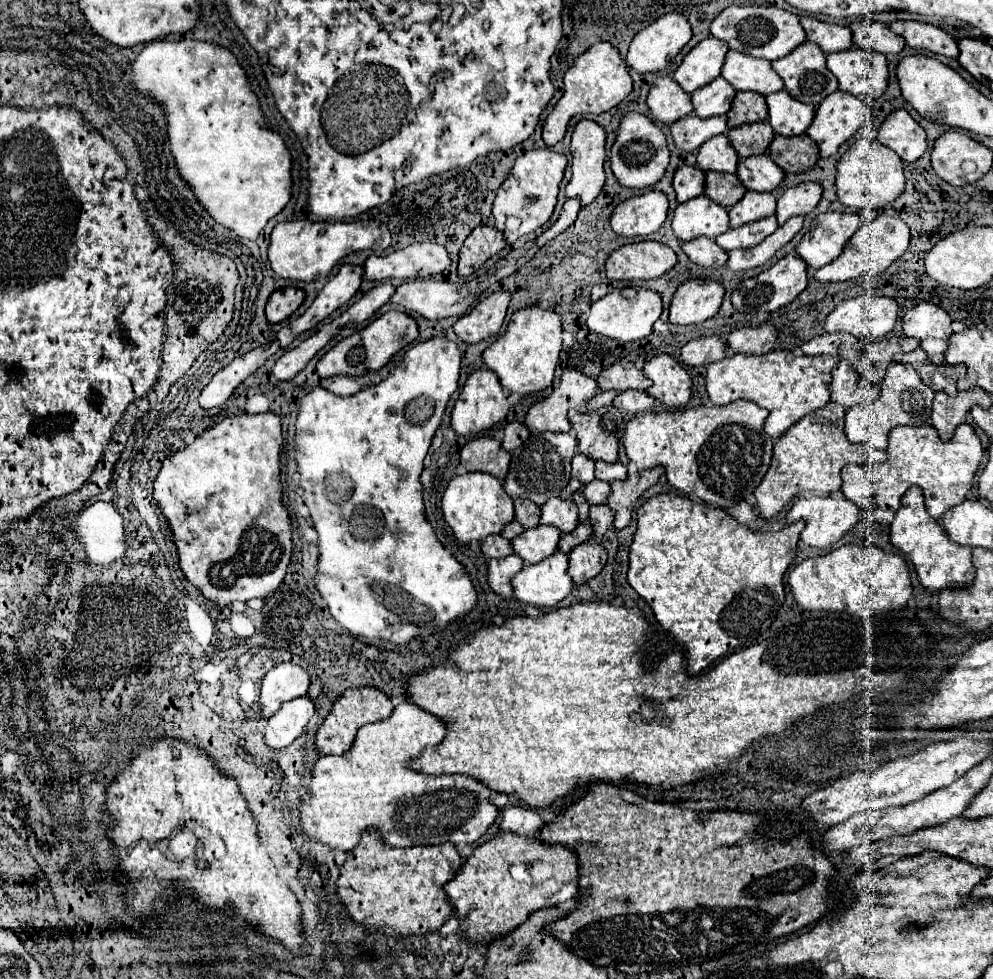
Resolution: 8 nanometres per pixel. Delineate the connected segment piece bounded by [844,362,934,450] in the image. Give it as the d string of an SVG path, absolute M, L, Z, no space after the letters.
M892 362L886 370L886 376L882 380L882 394L876 402L870 404L856 404L846 412L846 424L844 432L850 442L856 444L868 444L878 450L888 448L888 432L896 426L924 426L930 424L932 414L932 400L934 390L928 388L916 370L910 364Z

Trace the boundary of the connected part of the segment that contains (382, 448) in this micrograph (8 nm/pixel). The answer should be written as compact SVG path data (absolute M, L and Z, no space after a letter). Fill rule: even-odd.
M430 338L424 342L414 344L404 360L396 366L396 370L382 380L376 386L368 386L366 390L360 390L354 396L336 396L320 386L312 388L300 404L298 410L298 420L296 420L296 438L294 438L294 454L296 454L296 464L298 464L298 474L300 474L300 488L302 488L302 498L304 504L310 510L310 518L314 522L314 530L318 534L318 550L320 550L320 558L318 558L318 576L314 576L314 584L320 592L320 596L324 598L330 614L334 616L334 620L344 626L346 630L350 630L354 636L362 636L362 638L384 638L390 642L408 642L416 636L428 636L432 632L442 630L448 622L452 622L454 618L460 618L464 614L468 614L474 604L476 604L476 590L470 582L470 576L466 574L464 566L436 540L436 534L430 526L430 522L424 516L424 502L422 502L422 484L420 484L420 472L424 470L424 458L428 454L430 442L434 432L438 430L440 422L442 422L442 414L446 410L446 404L450 400L450 396L458 390L458 372L460 372L460 350L456 346L456 342L446 340L446 338Z

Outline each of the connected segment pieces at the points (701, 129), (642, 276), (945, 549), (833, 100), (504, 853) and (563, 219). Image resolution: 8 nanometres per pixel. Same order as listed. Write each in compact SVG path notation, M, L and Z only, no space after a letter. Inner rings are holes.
M694 114L680 118L672 124L672 138L674 144L684 152L698 150L706 140L712 136L724 134L728 130L726 116L714 116L714 118L698 118Z
M636 242L614 250L606 262L610 280L652 280L676 266L672 248L660 242Z
M910 486L900 500L900 508L890 526L890 544L910 558L920 584L930 592L940 592L944 588L968 588L974 580L976 570L972 566L972 550L952 544L942 526L932 516L928 516L924 496L918 486Z
M836 90L816 108L816 116L806 134L818 142L820 158L828 158L868 120L870 108L856 96Z
M498 834L476 848L460 872L444 886L452 898L454 916L462 922L460 936L474 944L490 944L496 938L520 926L528 914L556 906L578 896L578 858L564 846L548 846L540 840L524 840L516 834ZM512 864L530 864L530 884L516 882L510 876Z
M570 198L570 200L566 200L564 202L564 208L562 208L562 214L560 214L560 218L546 230L546 232L542 232L534 242L530 242L530 246L532 246L532 252L536 252L536 250L540 250L546 242L550 242L552 238L556 238L562 230L566 230L574 220L576 220L576 216L578 216L578 212L580 212L580 200L576 200L576 198Z

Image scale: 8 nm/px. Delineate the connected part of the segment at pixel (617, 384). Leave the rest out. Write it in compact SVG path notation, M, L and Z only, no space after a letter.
M618 362L606 370L602 370L602 374L596 378L600 390L648 390L650 382L646 380L646 376L636 370L636 366L632 362Z

